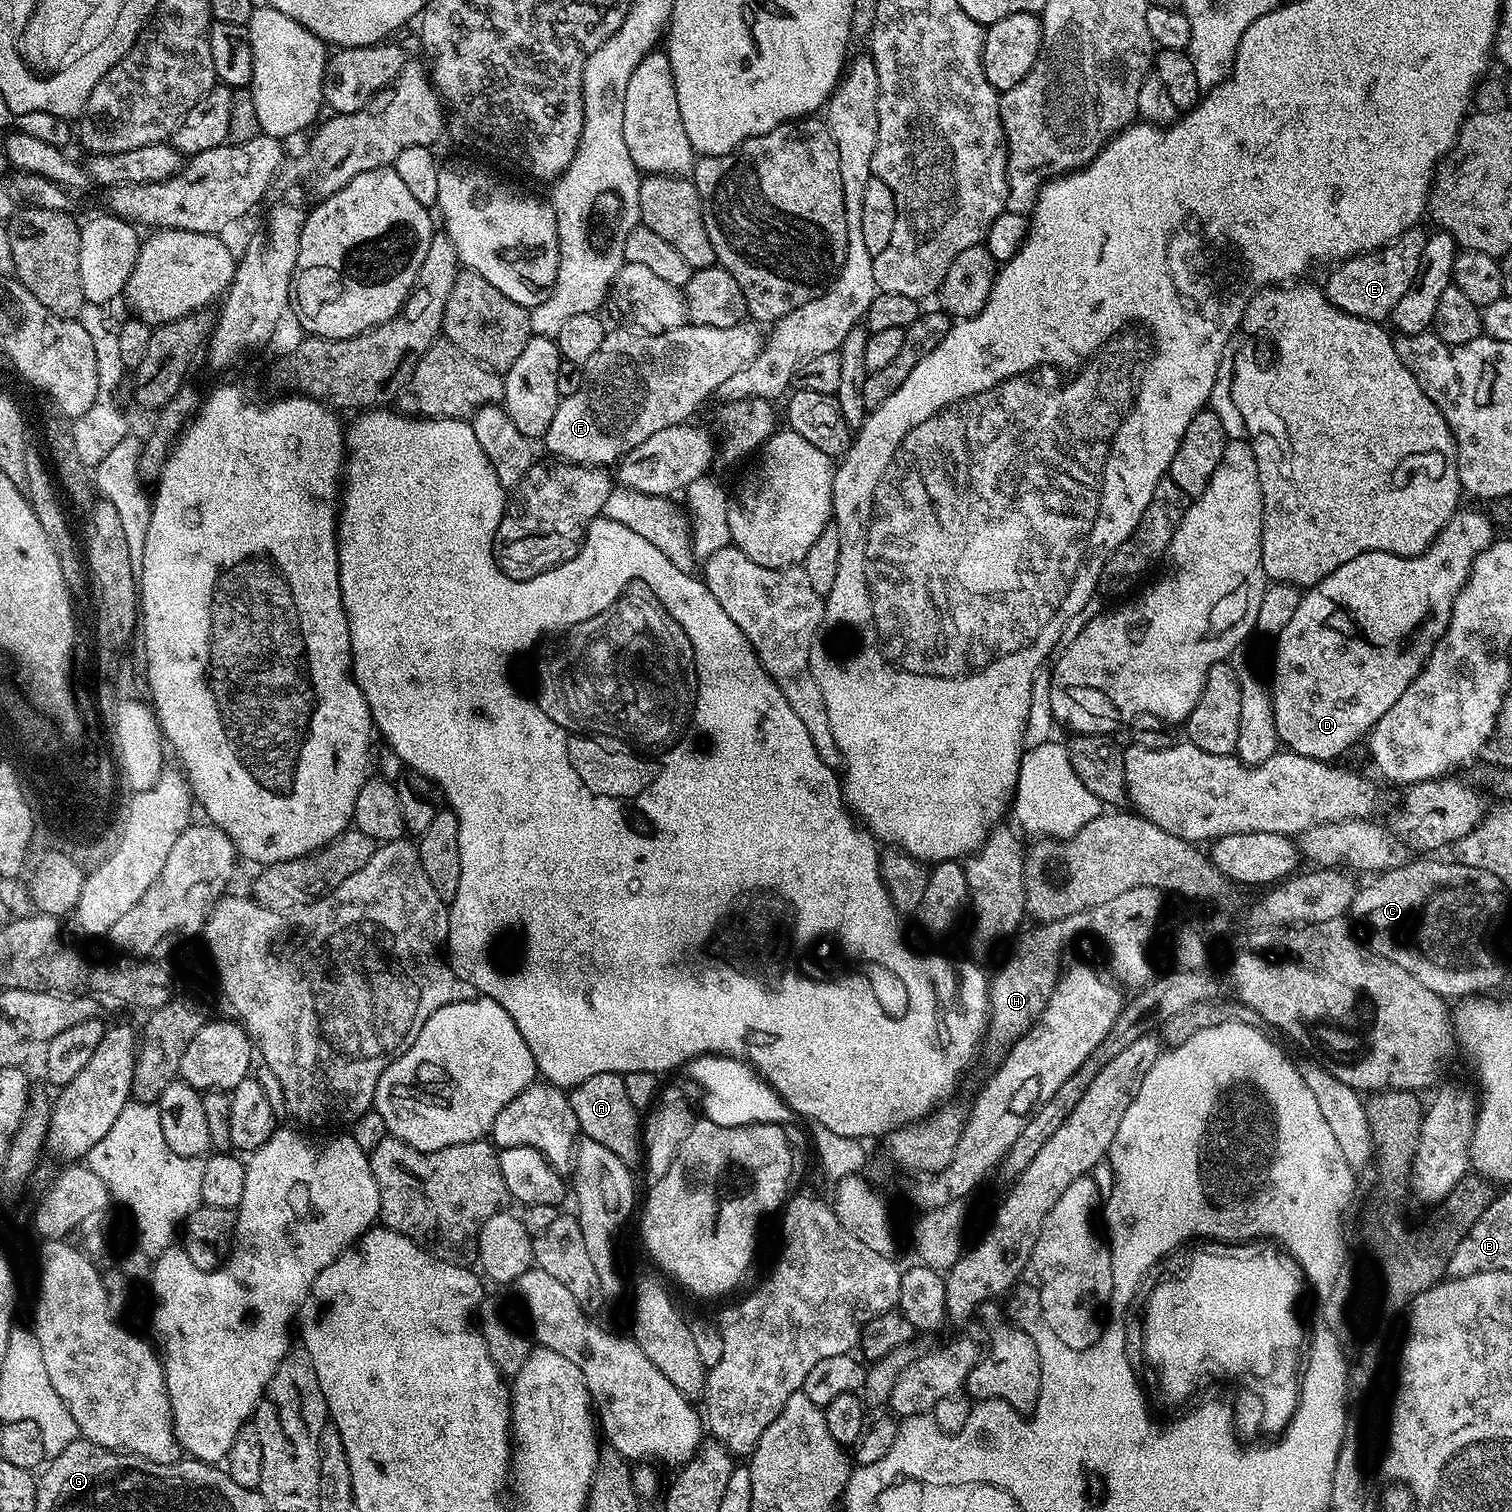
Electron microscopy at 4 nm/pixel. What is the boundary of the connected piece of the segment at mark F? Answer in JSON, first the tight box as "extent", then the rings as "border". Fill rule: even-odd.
{"extent":[542,322,762,466],"border":[[[745,322],[715,328],[709,324],[685,323],[682,328],[673,332],[663,332],[661,336],[646,336],[635,331],[612,332],[605,335],[602,346],[582,366],[580,385],[574,394],[563,397],[554,414],[554,422],[542,437],[553,457],[569,464],[585,466],[609,466],[634,451],[650,434],[666,430],[666,426],[682,424],[693,419],[700,408],[700,403],[708,395],[719,393],[722,382],[730,374],[738,374],[754,359],[762,347],[761,325],[756,322]]]}

